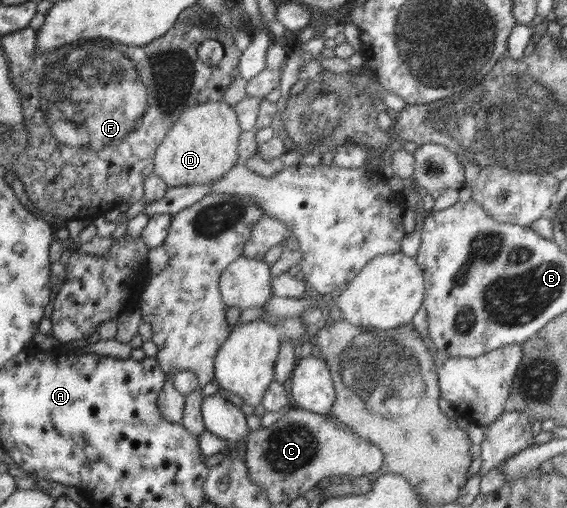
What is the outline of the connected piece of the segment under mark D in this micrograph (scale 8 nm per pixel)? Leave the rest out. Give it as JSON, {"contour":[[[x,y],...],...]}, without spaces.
{"contour":[[[207,101],[188,107],[158,145],[154,157],[154,174],[168,187],[207,185],[221,179],[239,158],[240,123],[232,105]]]}

